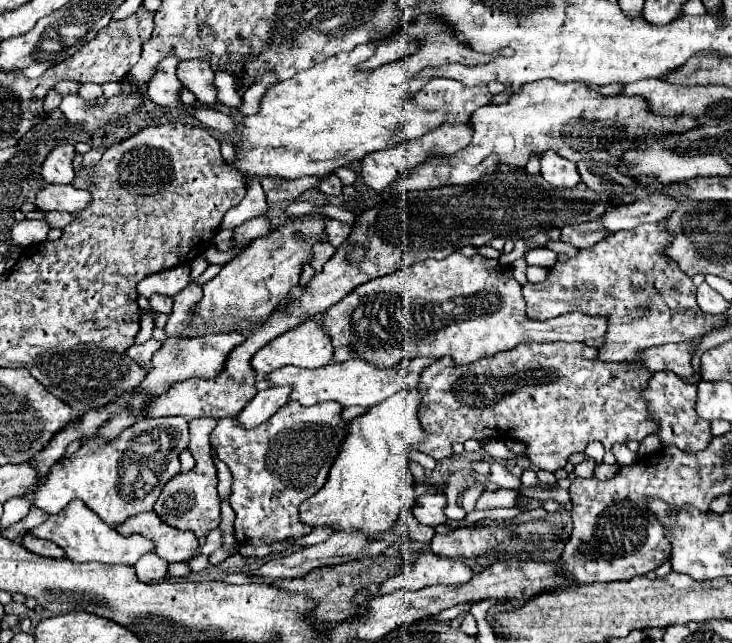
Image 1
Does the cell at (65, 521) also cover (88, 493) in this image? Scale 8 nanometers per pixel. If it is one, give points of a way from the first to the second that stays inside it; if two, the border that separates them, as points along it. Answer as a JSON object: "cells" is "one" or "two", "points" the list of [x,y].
{"cells":"two","points":[[48,516],[53,516],[66,510],[66,506],[74,501],[83,502],[84,506],[88,507],[88,510],[97,514]]}

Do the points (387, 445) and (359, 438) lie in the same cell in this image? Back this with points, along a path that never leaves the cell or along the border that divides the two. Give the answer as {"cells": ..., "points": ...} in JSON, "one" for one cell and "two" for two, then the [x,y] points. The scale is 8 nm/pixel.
{"cells":"one","points":[[370,454]]}

